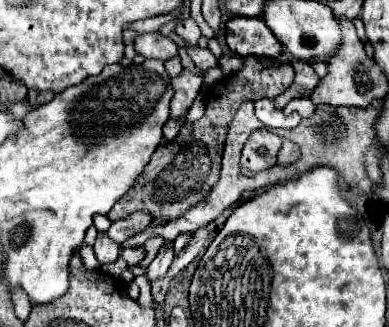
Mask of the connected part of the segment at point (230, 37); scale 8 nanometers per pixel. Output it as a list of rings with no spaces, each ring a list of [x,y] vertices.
[[[231,17],[225,23],[225,41],[229,49],[241,57],[277,57],[283,51],[263,19]]]

